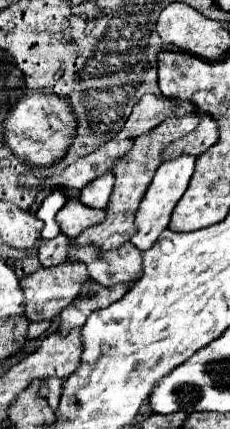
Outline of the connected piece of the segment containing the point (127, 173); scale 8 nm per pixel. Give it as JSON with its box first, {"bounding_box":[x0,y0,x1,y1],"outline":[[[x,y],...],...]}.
{"bounding_box":[73,113,199,251],"outline":[[[189,113],[183,117],[169,117],[161,125],[151,129],[149,133],[143,133],[135,139],[133,147],[125,155],[125,159],[113,167],[113,173],[117,179],[115,179],[115,187],[113,187],[113,193],[111,193],[111,199],[107,205],[105,221],[85,229],[79,237],[75,237],[73,239],[75,247],[93,245],[101,251],[111,251],[111,249],[119,249],[123,243],[127,243],[133,237],[133,233],[135,233],[135,211],[141,203],[141,197],[145,195],[145,189],[149,187],[149,181],[153,179],[153,173],[157,171],[157,165],[161,165],[161,151],[165,149],[165,145],[169,145],[177,137],[185,137],[185,133],[191,133],[197,127],[197,121],[199,121],[197,113]]]}

